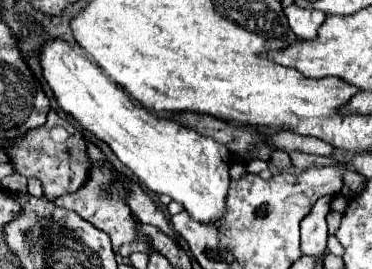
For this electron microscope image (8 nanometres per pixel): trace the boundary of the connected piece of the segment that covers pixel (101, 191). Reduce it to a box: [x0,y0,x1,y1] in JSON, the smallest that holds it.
[54,141,136,251]

